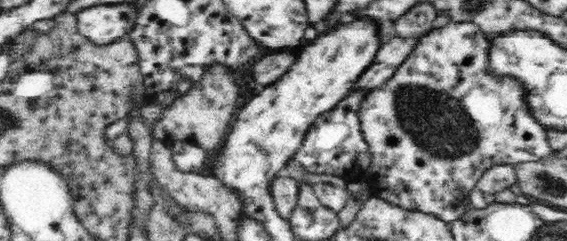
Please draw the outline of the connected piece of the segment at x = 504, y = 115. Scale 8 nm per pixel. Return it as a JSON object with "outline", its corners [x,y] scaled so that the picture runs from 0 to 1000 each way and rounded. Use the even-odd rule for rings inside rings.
{"outline":[[[788,95],[780,112],[764,112],[734,162],[734,178],[723,199],[721,224],[714,228],[700,290],[672,357],[665,357],[665,365],[658,365],[644,386],[644,398],[633,423],[630,481],[633,544],[637,544],[637,568],[646,593],[649,656],[653,656],[646,705],[646,747],[651,751],[651,768],[656,776],[656,805],[707,876],[767,888],[795,925],[810,892],[820,888],[824,871],[832,863],[827,834],[827,793],[838,772],[841,743],[854,705],[866,697],[869,685],[898,685],[926,660],[949,660],[959,651],[972,622],[963,564],[963,531],[944,485],[944,469],[940,469],[942,448],[938,448],[938,432],[931,415],[931,349],[917,315],[875,299],[868,282],[866,207],[869,207],[869,166],[861,162],[838,95]]]}

